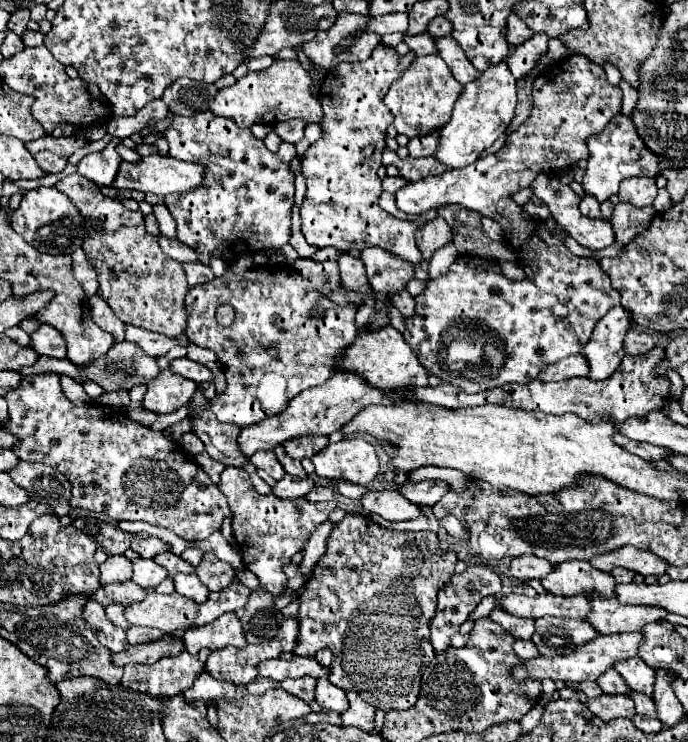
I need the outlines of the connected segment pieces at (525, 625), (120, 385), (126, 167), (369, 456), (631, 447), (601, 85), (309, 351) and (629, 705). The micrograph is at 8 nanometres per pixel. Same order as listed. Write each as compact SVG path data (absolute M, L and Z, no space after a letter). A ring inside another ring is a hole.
M498 606L494 608L494 612L490 614L490 620L500 624L506 632L510 632L516 640L530 640L534 634L534 620L526 620L526 618L514 618L502 610L498 610Z
M124 340L124 342L114 342L106 352L106 356L78 366L78 372L80 372L78 380L80 384L96 382L98 386L102 386L104 392L116 392L116 390L132 390L138 384L148 384L160 374L160 368L158 368L158 358L148 356L142 348Z
M144 156L138 162L124 162L118 168L118 174L112 182L112 188L116 190L140 190L140 192L152 192L158 196L168 196L174 192L186 192L198 186L202 182L202 166L194 162L182 162L174 160L170 156Z
M350 438L328 444L312 458L316 474L330 480L346 480L356 486L368 486L380 472L378 456L372 444L362 438Z
M614 434L612 440L614 440L620 448L624 448L626 452L636 454L636 456L640 456L640 458L644 458L644 460L664 460L664 458L670 454L668 450L662 450L660 446L650 446L650 444L634 442L634 440L630 440L630 438L622 436L622 434Z
M582 54L566 56L536 76L532 84L532 112L528 120L506 138L504 146L496 154L480 158L470 166L406 184L396 192L396 206L406 214L422 214L438 210L440 206L460 204L496 220L504 230L506 242L514 248L516 256L522 258L518 262L524 268L526 278L544 292L556 294L568 306L568 320L584 346L596 322L610 308L620 304L620 294L610 286L610 278L602 274L596 260L574 256L556 236L562 232L560 228L552 232L544 220L536 220L522 212L522 208L510 200L510 194L528 188L534 174L556 174L574 166L578 160L588 160L590 152L586 140L590 136L598 136L606 124L610 124L616 112L620 112L620 104L622 90L606 80L600 64L594 64Z
M280 264L250 268L244 274L226 272L226 276L222 278L192 286L186 294L186 312L186 338L196 346L216 352L220 368L226 376L226 390L210 400L212 412L216 414L218 422L232 422L240 428L246 428L254 422L260 422L262 418L286 410L288 402L294 396L326 382L334 372L334 362L338 362L338 354L342 354L342 350L346 350L346 346L350 346L350 342L354 342L358 334L354 326L356 308L352 304L336 306L328 302L314 290L310 280ZM222 304L230 304L234 308L234 322L226 328L214 320L216 308Z
M602 694L598 698L586 700L586 706L594 716L604 722L612 718L632 718L636 714L634 702L624 694Z

